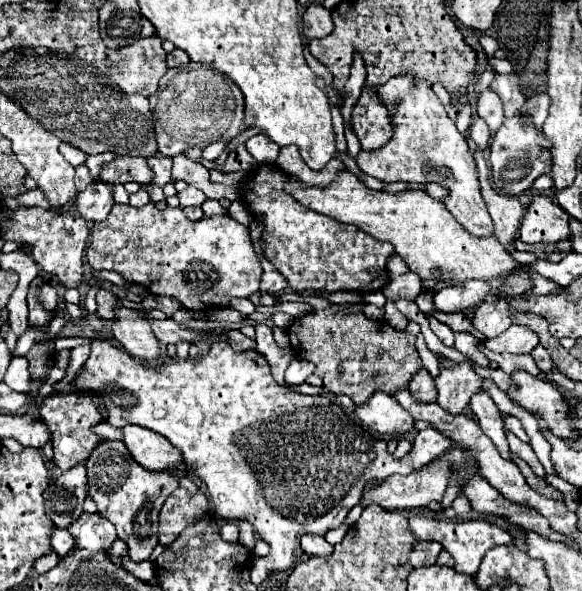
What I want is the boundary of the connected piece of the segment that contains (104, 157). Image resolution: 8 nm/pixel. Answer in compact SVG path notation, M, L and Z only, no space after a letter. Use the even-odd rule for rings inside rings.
M104 152L98 155L88 155L85 162L86 166L90 169L91 176L95 181L100 180L101 166L108 161L115 159L117 154L113 152Z

